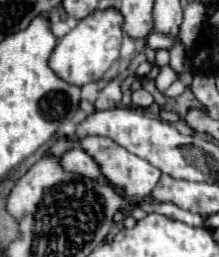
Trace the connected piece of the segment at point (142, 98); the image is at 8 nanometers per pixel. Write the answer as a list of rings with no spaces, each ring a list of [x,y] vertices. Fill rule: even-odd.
[[[140,89],[140,91],[134,91],[134,93],[132,93],[132,103],[134,103],[136,107],[148,109],[148,107],[154,103],[154,97],[152,97],[146,89]]]

